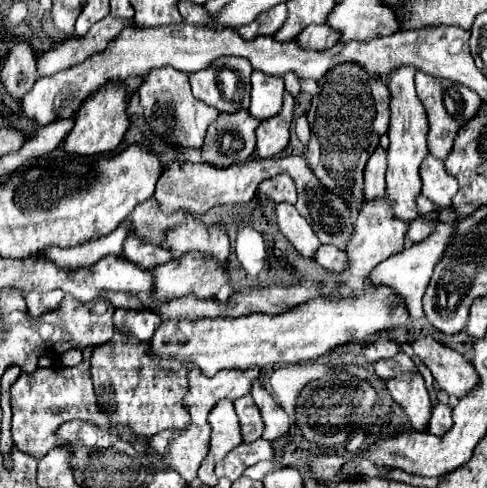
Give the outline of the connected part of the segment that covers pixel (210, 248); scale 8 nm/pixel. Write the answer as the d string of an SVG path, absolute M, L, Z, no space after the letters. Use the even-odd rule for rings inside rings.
M187 216L185 224L169 228L163 246L171 250L175 258L183 256L185 252L199 250L203 254L217 258L223 266L227 266L229 256L227 232L223 228L205 228L201 220L195 220L195 216Z

